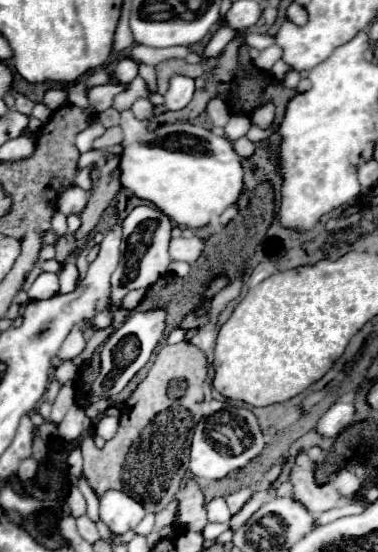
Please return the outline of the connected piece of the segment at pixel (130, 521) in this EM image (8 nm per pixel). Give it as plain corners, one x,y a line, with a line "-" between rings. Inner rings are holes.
119,490
105,492
99,502
99,516
115,534
133,530
145,518
145,508

